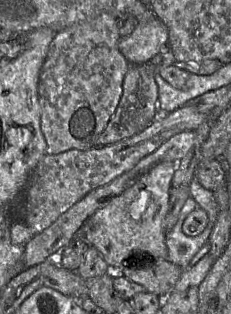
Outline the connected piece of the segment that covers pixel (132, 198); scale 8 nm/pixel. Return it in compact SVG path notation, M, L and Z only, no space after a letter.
M163 161L152 167L122 194L97 210L76 234L83 235L88 244L102 254L112 273L122 273L124 259L131 259L137 254L140 256L139 259L152 255L167 260L164 219L169 209L171 184L176 166L176 162Z

